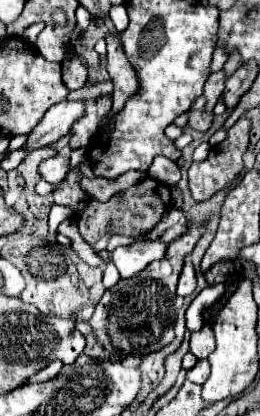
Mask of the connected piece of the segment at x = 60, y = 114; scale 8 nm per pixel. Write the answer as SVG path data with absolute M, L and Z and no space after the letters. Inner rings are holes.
M63 99L63 101L55 103L45 113L41 123L29 133L25 149L33 151L33 149L39 149L45 145L53 145L57 139L69 135L73 123L77 119L81 119L83 113L85 113L85 99L77 99L77 101Z

